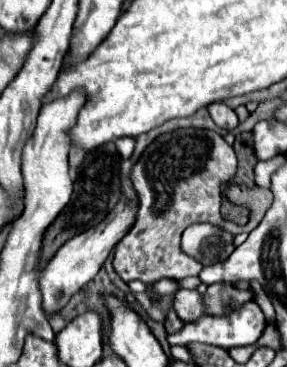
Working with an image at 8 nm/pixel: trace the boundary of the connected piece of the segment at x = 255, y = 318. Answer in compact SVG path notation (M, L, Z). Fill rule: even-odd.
M252 301L244 303L240 309L232 307L228 313L220 315L220 317L210 317L210 315L204 315L200 317L198 321L192 321L192 323L186 323L184 325L184 331L176 333L176 335L168 335L168 343L170 345L188 345L188 343L208 343L208 345L216 345L216 347L222 347L222 349L230 349L230 347L236 347L236 345L254 345L262 331L266 327L266 319L264 319L264 313L260 311L260 307Z

